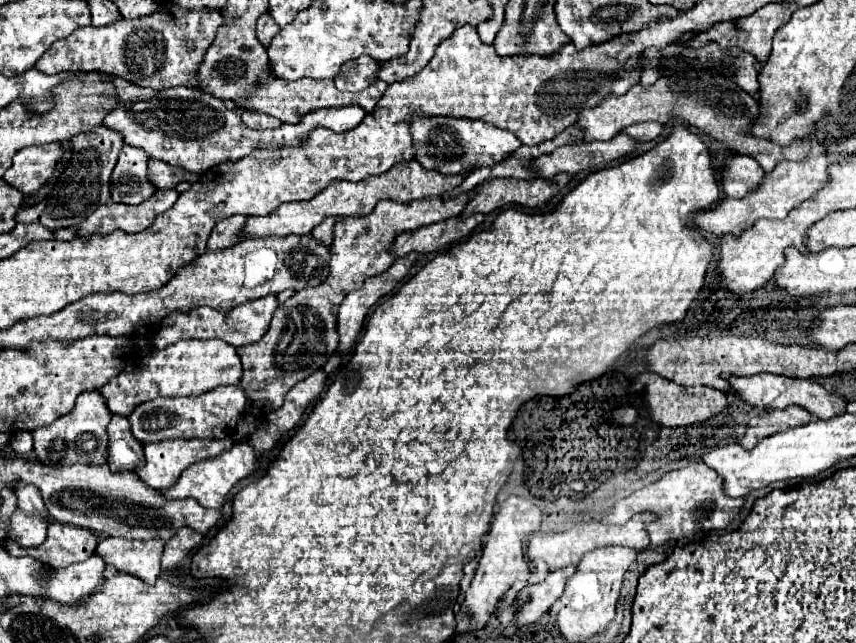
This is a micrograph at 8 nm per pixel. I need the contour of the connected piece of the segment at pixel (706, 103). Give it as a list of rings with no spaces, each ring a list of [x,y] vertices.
[[[688,72],[688,74],[674,74],[664,76],[650,88],[632,86],[624,96],[604,96],[598,106],[582,110],[576,120],[576,128],[582,132],[584,142],[594,140],[610,140],[622,128],[636,124],[636,122],[660,122],[666,124],[670,118],[682,118],[690,126],[700,128],[702,132],[710,134],[712,138],[720,140],[728,150],[738,154],[746,154],[754,158],[764,172],[772,172],[780,160],[806,160],[812,140],[794,140],[788,146],[780,146],[772,140],[758,138],[752,134],[752,124],[756,122],[758,102],[744,92],[736,82],[724,76],[708,76],[708,72]]]

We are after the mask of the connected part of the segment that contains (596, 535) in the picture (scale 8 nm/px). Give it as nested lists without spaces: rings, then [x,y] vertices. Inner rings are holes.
[[[636,514],[632,516],[626,524],[598,524],[598,522],[578,522],[570,528],[566,528],[564,532],[548,532],[548,534],[534,534],[532,540],[528,542],[528,558],[532,564],[544,562],[548,566],[548,570],[558,570],[558,568],[566,568],[576,564],[584,552],[594,550],[594,548],[602,548],[602,546],[628,546],[634,550],[644,550],[646,544],[650,542],[644,530],[644,524],[654,520],[654,516],[650,514]]]

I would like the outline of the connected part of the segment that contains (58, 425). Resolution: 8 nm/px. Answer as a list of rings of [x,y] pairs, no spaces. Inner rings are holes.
[[[90,390],[78,396],[76,406],[66,416],[54,420],[54,424],[38,426],[32,430],[34,438],[34,452],[36,458],[46,466],[72,466],[72,464],[88,464],[88,466],[100,466],[106,464],[106,452],[108,452],[108,436],[106,426],[110,422],[112,412],[102,402],[100,392]]]

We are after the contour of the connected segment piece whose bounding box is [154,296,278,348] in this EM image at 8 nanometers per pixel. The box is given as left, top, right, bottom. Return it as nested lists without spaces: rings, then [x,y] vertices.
[[[262,296],[260,300],[250,300],[238,308],[232,308],[230,312],[218,312],[214,308],[202,306],[202,308],[194,308],[194,312],[188,312],[188,314],[174,314],[174,316],[168,316],[166,320],[162,320],[160,330],[154,336],[154,346],[166,348],[166,346],[174,344],[174,340],[182,340],[182,338],[204,338],[204,340],[220,338],[236,348],[246,346],[264,336],[276,308],[278,308],[276,296]]]

